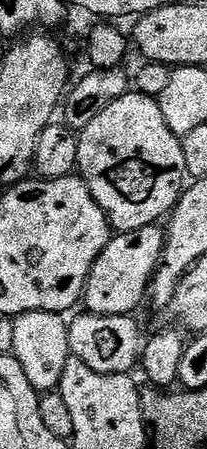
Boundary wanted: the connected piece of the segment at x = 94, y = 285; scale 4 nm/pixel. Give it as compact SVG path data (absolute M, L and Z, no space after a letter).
M154 225L135 229L134 231L123 231L114 234L109 244L99 253L95 265L85 282L85 293L83 296L83 307L90 315L133 315L136 307L146 302L149 293L149 283L157 272L157 266L161 263L161 253L165 248L165 233L160 226Z

